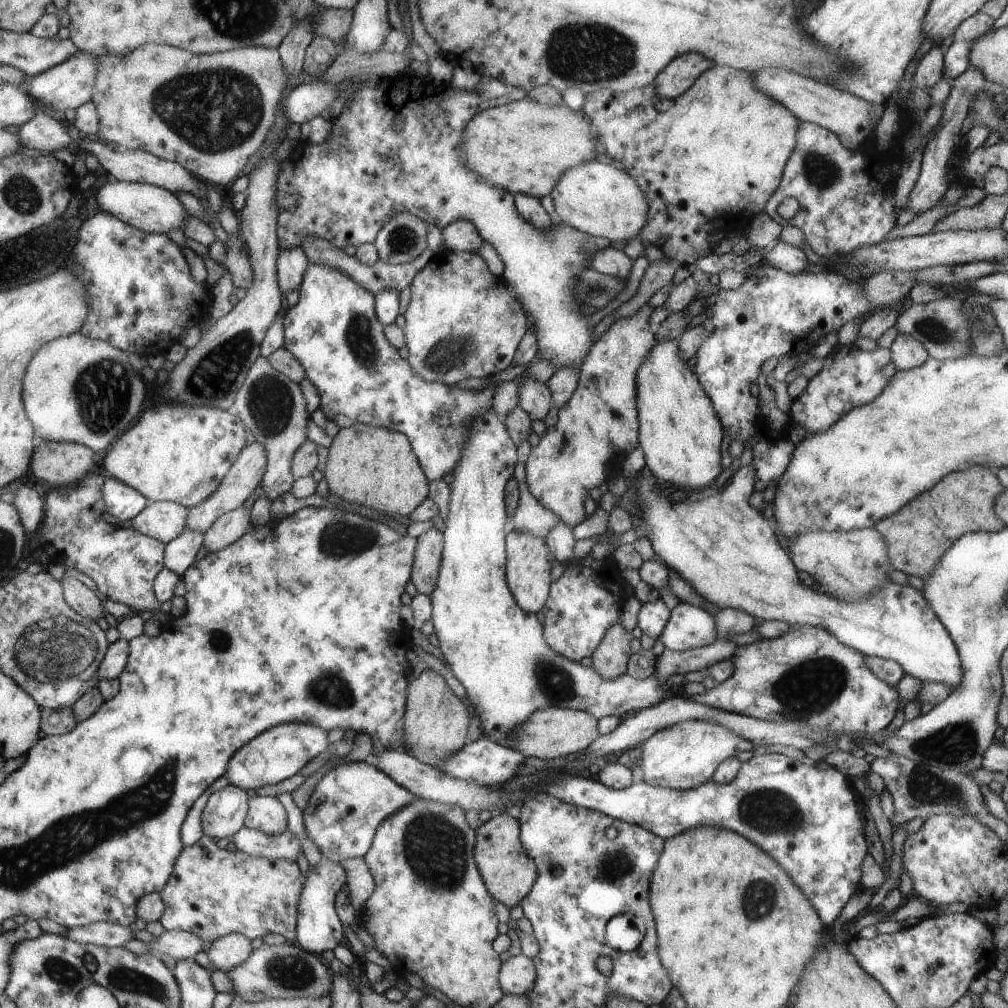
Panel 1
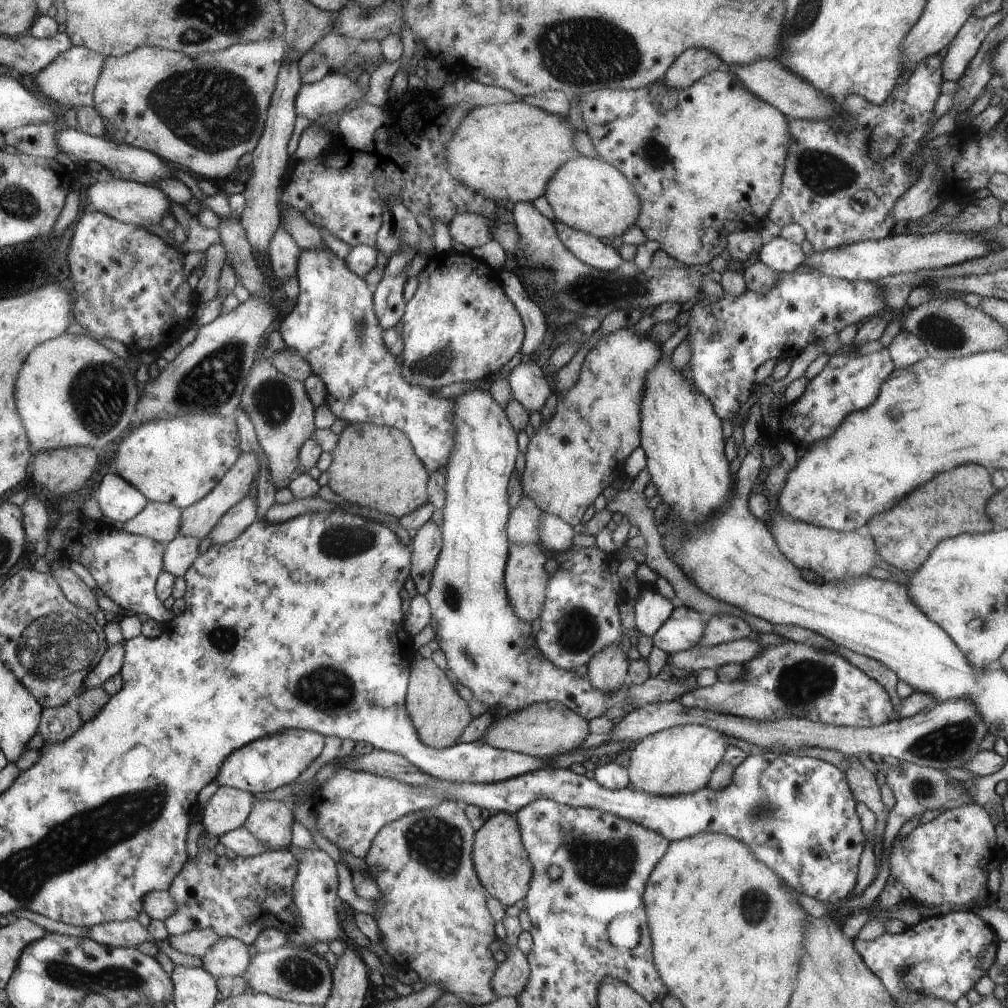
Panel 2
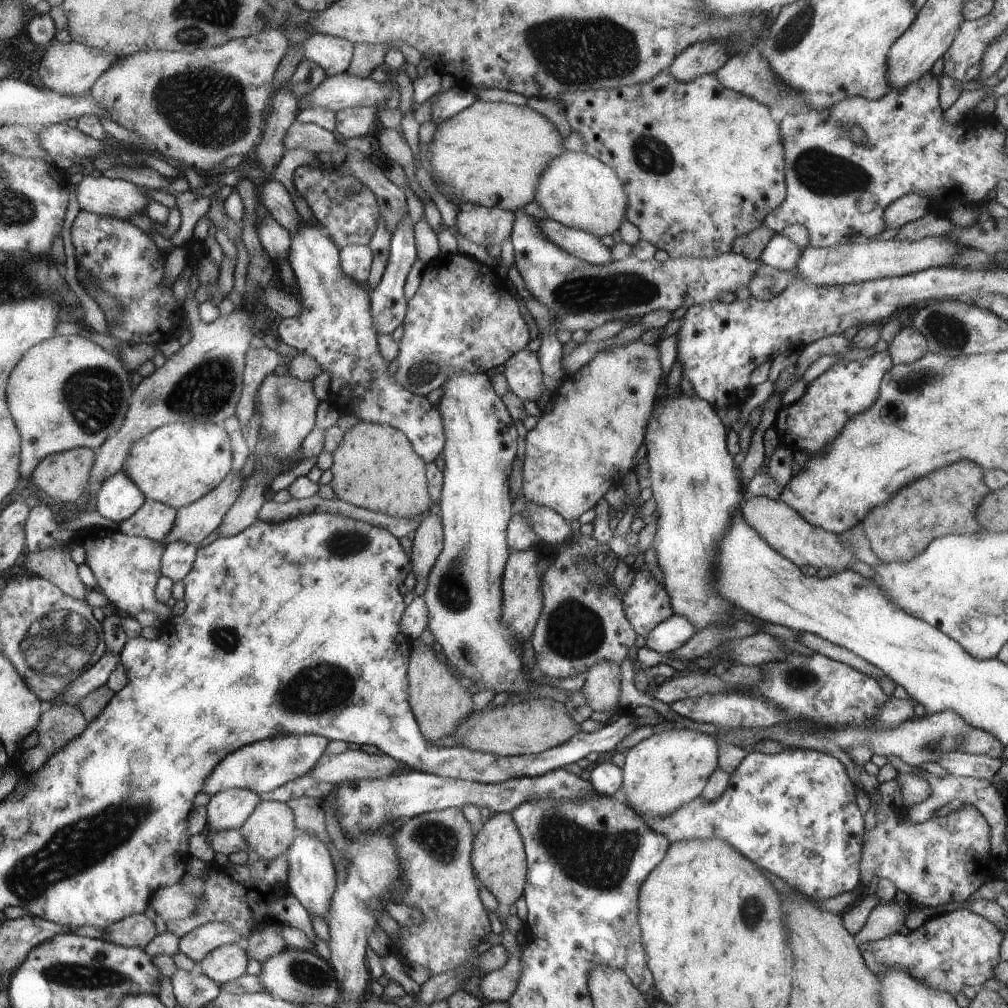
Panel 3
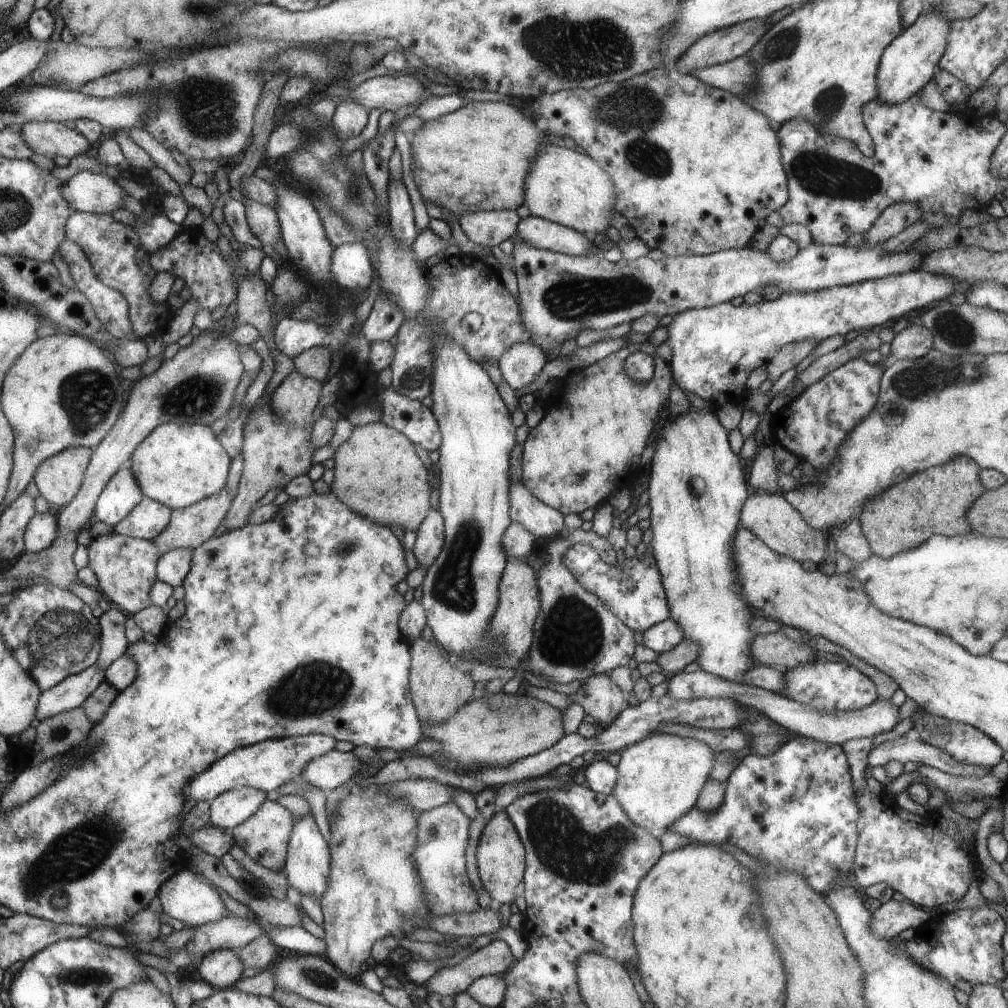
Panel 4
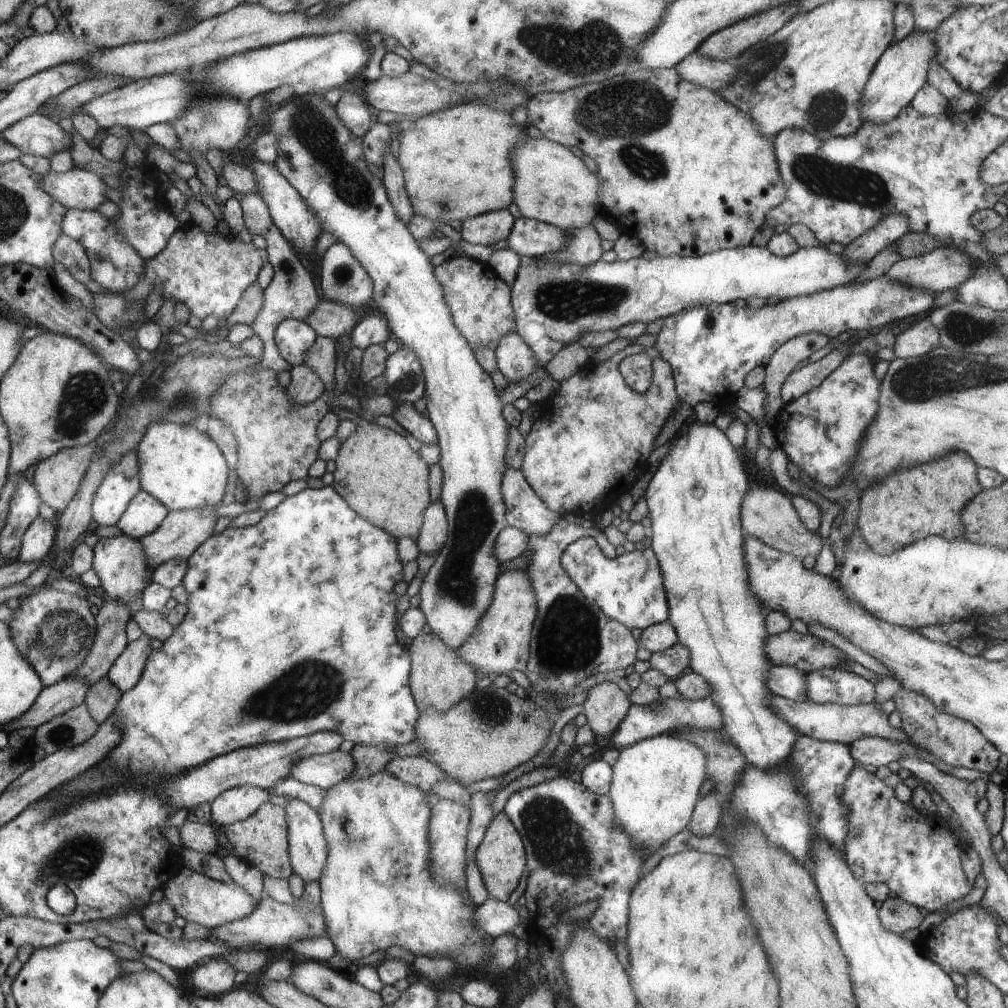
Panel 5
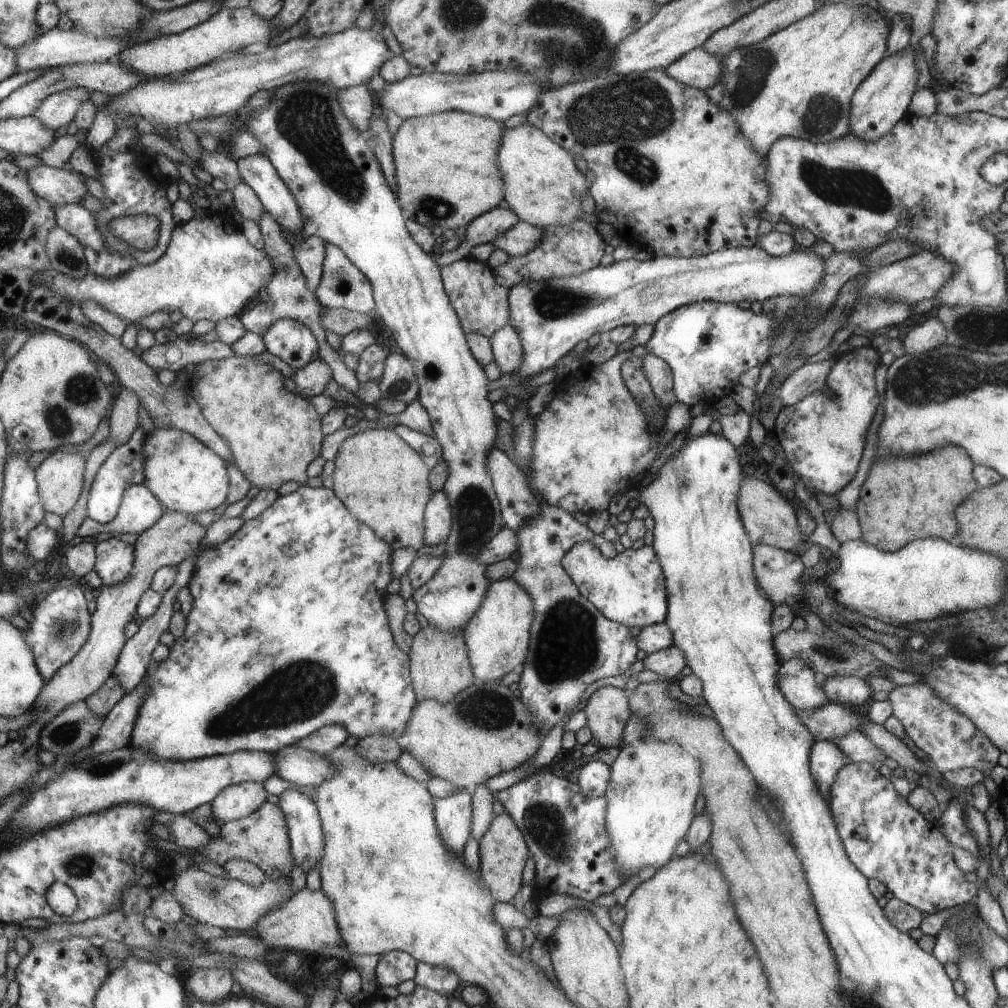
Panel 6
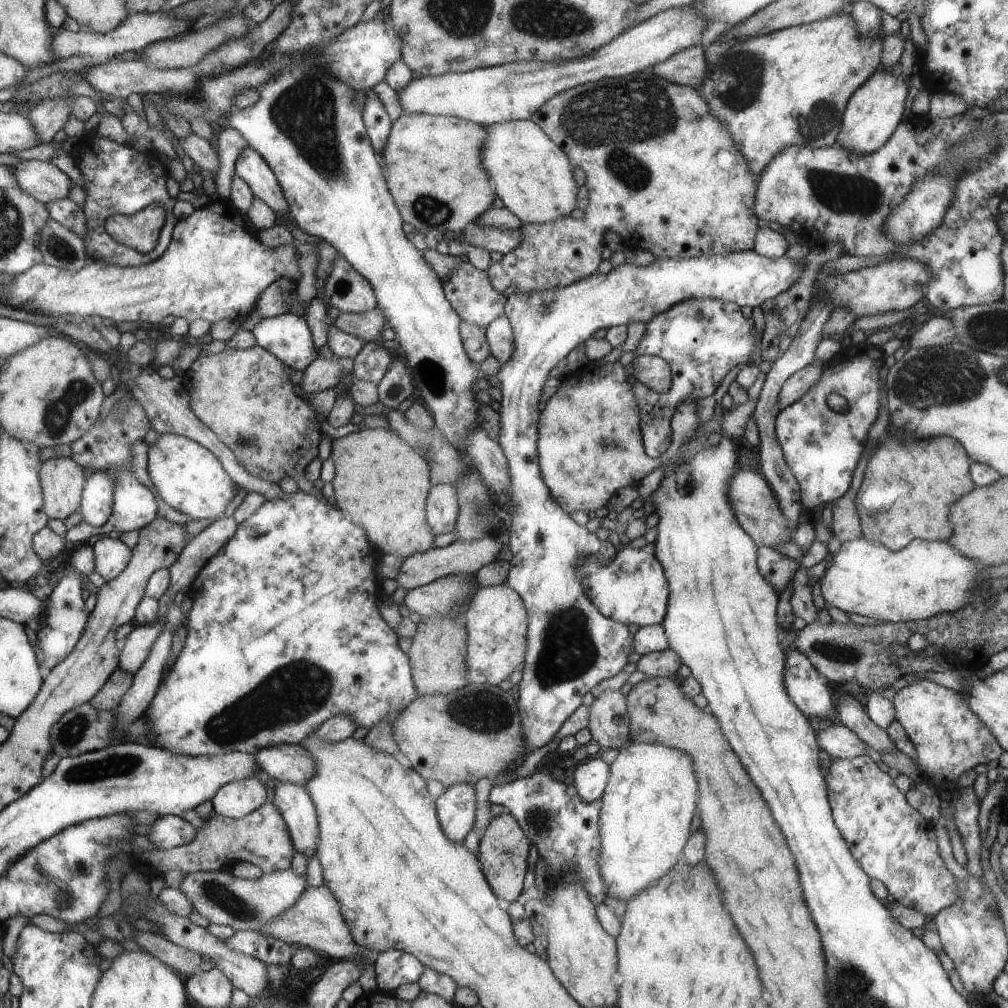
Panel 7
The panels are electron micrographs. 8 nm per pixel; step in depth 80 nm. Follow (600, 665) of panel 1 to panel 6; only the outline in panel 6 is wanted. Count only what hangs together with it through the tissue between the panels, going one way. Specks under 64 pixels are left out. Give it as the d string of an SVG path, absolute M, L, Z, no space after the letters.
M602 686L590 696L583 710L594 744L600 749L620 750L624 746L624 731L633 715L630 699L624 690Z

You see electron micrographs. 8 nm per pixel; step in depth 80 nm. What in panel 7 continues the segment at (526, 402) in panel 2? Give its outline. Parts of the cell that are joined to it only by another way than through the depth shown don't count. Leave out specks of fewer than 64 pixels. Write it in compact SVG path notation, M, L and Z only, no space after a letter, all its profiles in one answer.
M500 314L498 318L494 318L492 323L484 328L484 332L492 356L501 364L510 360L514 352L515 334L506 314Z

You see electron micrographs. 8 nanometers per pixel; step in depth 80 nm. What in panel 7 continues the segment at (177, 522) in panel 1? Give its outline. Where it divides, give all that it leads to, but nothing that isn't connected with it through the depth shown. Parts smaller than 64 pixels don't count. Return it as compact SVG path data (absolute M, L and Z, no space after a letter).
M132 396L131 399L122 399L121 401L122 404L116 410L112 409L104 420L96 422L82 438L74 440L70 444L72 452L70 458L76 461L76 464L80 464L84 472L90 468L93 472L108 472L114 478L115 505L108 524L96 528L81 521L67 530L66 539L68 542L82 543L96 534L106 537L110 532L118 532L122 535L133 530L140 531L140 528L148 526L152 520L159 516L158 502L156 502L154 494L150 492L150 488L141 484L132 472L132 444L142 442L150 432L151 418L144 412L140 402Z

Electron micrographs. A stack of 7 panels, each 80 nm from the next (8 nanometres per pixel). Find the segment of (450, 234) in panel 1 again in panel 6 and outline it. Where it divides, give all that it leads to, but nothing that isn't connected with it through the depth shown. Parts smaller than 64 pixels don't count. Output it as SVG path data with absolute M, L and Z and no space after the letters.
M497 207L492 211L486 212L479 219L472 220L466 226L464 241L460 243L456 250L437 255L435 258L437 266L443 269L444 266L469 257L472 248L478 245L488 244L494 238L498 238L500 234L504 234L510 228L514 228L518 222L520 220L511 210L504 210L504 208Z

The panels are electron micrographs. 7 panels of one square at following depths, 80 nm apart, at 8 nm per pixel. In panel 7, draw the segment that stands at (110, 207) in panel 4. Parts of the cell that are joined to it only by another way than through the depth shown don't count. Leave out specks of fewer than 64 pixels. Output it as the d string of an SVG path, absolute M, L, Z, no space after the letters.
M23 160L12 168L20 188L46 206L52 200L67 198L72 190L73 181L52 163Z

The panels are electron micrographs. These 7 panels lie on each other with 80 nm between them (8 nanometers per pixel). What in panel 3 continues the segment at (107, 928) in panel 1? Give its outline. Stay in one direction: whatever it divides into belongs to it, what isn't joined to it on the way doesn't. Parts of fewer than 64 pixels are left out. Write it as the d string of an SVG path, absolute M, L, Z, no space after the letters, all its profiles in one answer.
M144 913L127 916L105 928L105 939L123 947L140 947L143 949L155 936L154 922Z

